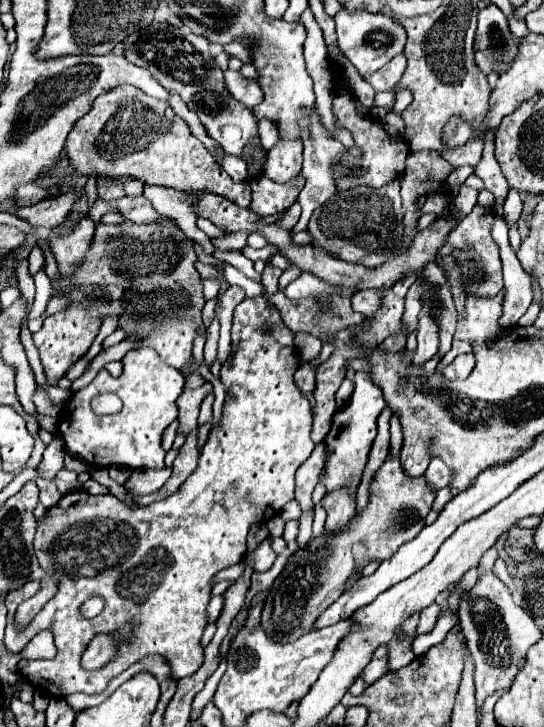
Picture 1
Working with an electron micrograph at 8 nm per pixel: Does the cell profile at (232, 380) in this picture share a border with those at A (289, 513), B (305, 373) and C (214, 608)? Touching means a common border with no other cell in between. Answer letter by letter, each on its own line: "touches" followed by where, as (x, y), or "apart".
A: touches (284, 505)
B: touches (295, 382)
C: touches (205, 610)

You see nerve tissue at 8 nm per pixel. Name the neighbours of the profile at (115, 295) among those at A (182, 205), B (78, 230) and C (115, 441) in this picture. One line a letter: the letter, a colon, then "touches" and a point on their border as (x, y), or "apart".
A: touches (182, 230)
B: touches (83, 256)
C: touches (159, 357)

